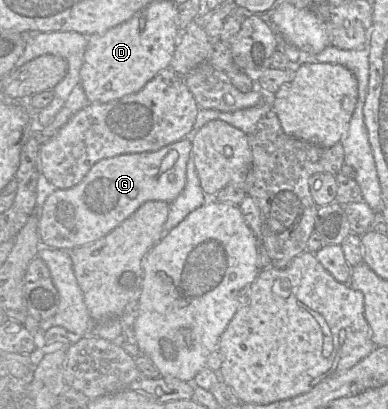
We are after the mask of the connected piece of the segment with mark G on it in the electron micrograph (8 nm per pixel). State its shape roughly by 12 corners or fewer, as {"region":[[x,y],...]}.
{"region":[[188,135],[98,161],[38,209],[41,246],[106,236],[186,183]]}

